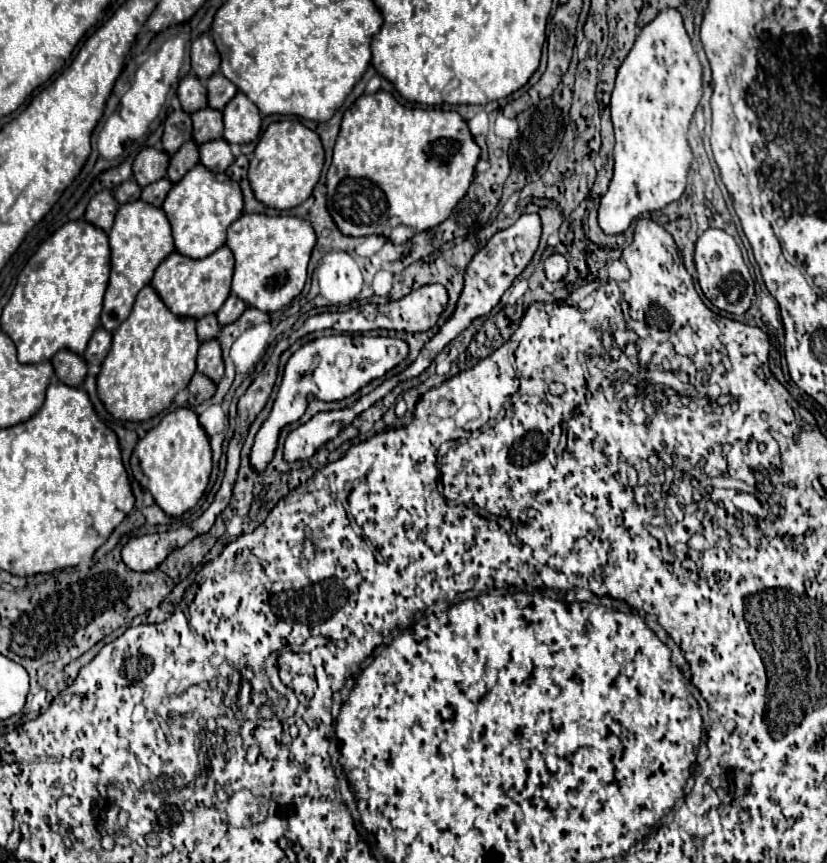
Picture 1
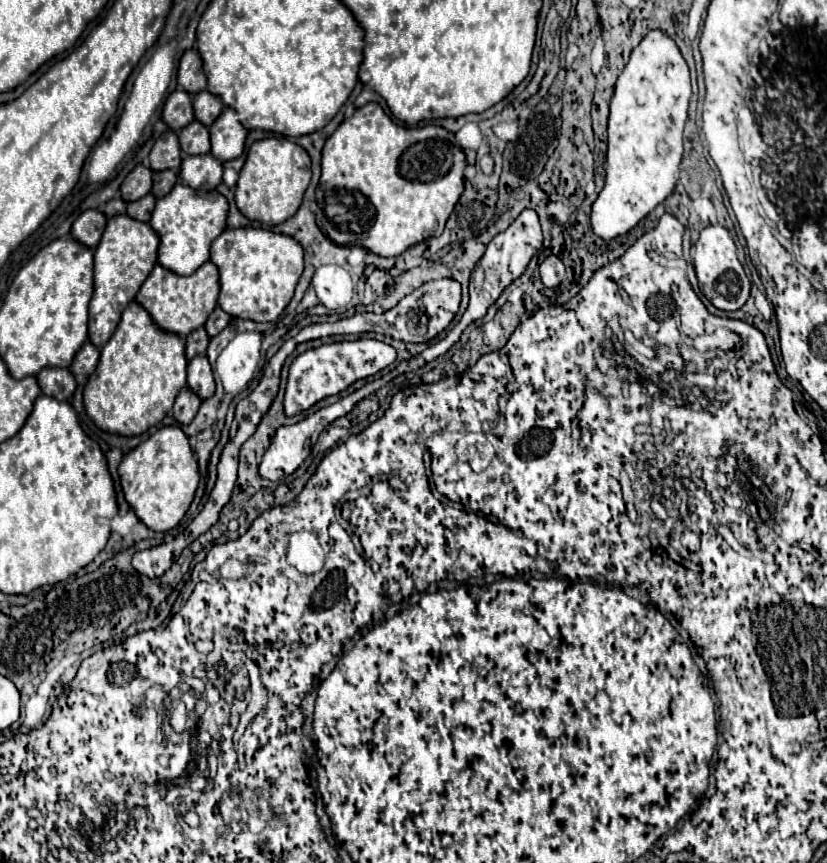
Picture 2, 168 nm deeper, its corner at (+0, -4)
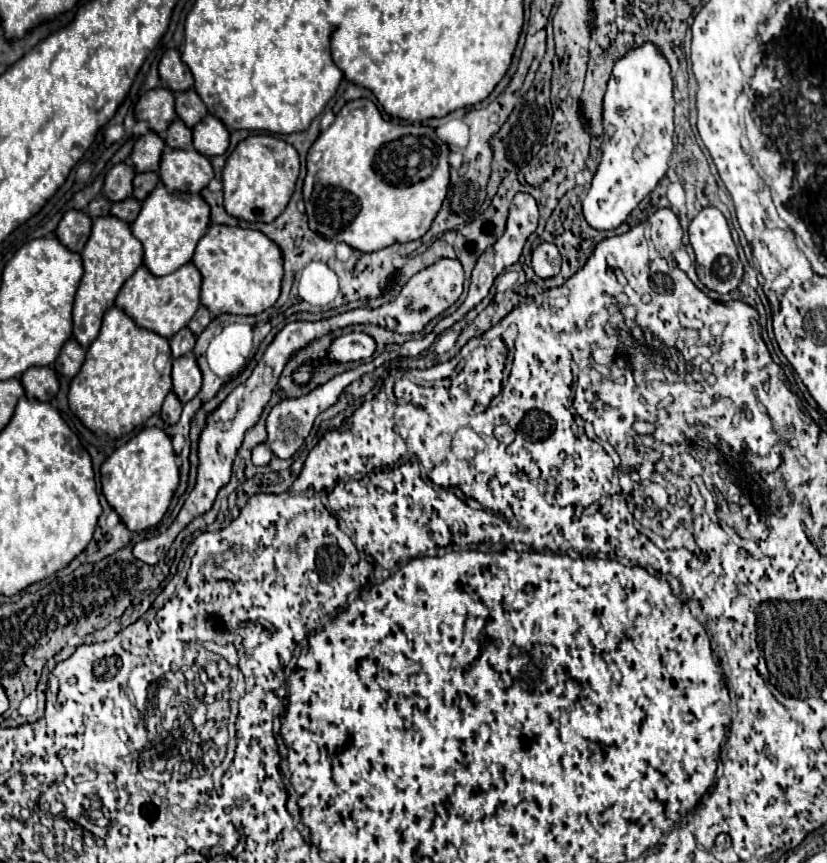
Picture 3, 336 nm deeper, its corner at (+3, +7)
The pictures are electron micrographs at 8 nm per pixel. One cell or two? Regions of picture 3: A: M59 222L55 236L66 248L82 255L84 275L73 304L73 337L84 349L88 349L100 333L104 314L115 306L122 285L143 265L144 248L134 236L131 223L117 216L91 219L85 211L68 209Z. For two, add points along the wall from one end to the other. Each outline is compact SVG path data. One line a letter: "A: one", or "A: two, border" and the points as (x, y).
A: two, border (93, 219), (91, 231), (81, 252)

